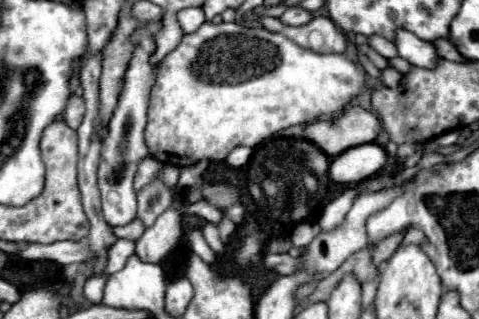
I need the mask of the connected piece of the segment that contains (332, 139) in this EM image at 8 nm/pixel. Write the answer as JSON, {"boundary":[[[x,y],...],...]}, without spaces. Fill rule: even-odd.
{"boundary":[[[349,106],[333,120],[315,120],[307,124],[301,136],[315,146],[321,146],[329,158],[335,158],[347,148],[375,142],[379,130],[381,122],[373,112],[361,106]]]}

